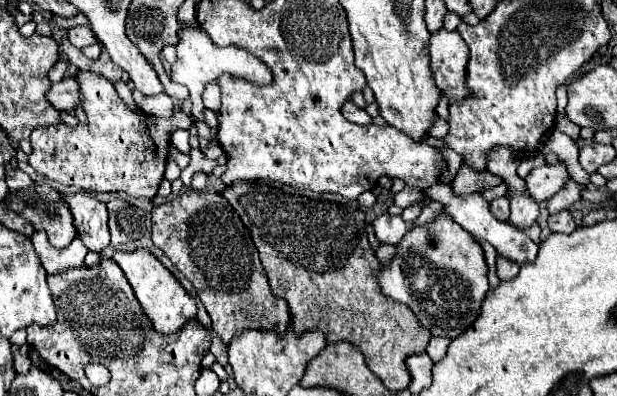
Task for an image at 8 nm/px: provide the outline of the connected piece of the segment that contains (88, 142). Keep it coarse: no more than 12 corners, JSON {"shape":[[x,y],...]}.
{"shape":[[78,71],[88,123],[36,127],[30,167],[90,193],[152,199],[170,134]]}

